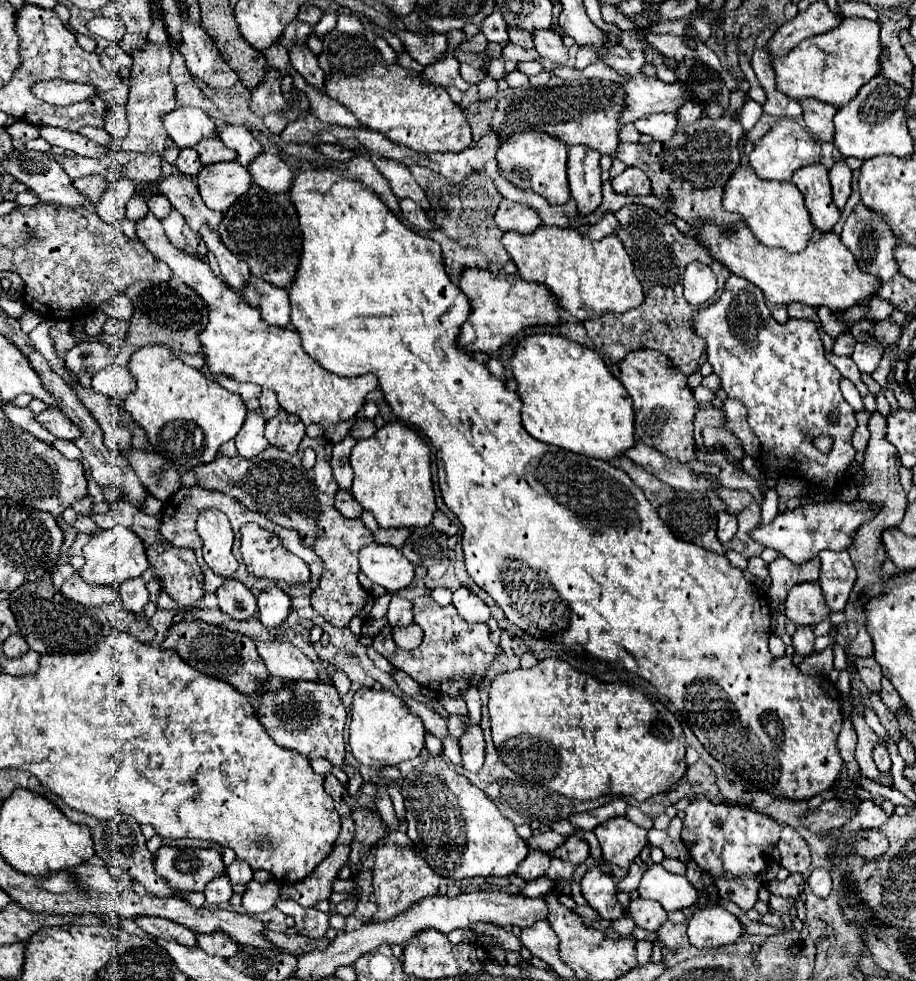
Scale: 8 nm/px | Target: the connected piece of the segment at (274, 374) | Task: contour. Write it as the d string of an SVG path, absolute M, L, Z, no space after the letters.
M151 212L137 222L135 230L147 250L163 260L175 276L179 276L205 300L209 310L209 324L199 334L199 342L205 356L205 366L211 374L231 376L239 382L255 382L261 388L273 390L277 394L279 406L289 414L299 416L305 426L313 422L329 426L351 420L365 404L367 394L377 388L377 378L373 374L341 378L321 368L321 364L317 364L301 348L301 336L297 336L295 328L265 324L261 320L261 312L257 312L257 308L251 308L239 292L217 278L207 260L199 258L193 252L179 252L179 248L173 248L161 228L161 222Z

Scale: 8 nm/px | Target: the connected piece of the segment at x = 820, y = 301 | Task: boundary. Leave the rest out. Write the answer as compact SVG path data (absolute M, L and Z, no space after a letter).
M737 222L731 230L723 230L715 224L703 224L703 226L697 226L695 230L699 234L699 242L711 252L711 256L715 260L719 260L723 266L727 266L733 274L743 276L749 282L753 282L755 286L759 286L763 290L765 298L773 304L803 302L803 304L809 304L815 308L827 306L833 312L845 312L845 310L853 308L855 304L859 304L861 300L871 298L881 288L881 280L877 280L875 276L869 276L857 268L857 260L853 260L853 254L845 248L845 244L841 244L841 238L835 232L813 232L809 246L799 254L791 254L783 248L769 248L769 246L761 244L753 236L753 232L749 232L749 226L745 222Z

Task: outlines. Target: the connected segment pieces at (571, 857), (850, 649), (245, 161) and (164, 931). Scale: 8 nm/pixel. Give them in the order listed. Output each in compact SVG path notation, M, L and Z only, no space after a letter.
M569 836L553 854L561 860L569 860L571 864L579 864L589 856L589 844L577 836Z
M861 626L857 638L847 644L847 660L851 660L851 658L857 660L863 656L873 656L873 642L871 642L871 638L867 638L865 626Z
M225 124L219 128L219 138L227 148L237 152L239 162L243 166L249 166L253 162L253 158L263 152L263 146L249 134L249 130L245 126Z
M141 916L135 920L145 932L149 932L155 938L161 940L175 940L179 944L185 946L197 946L197 934L189 932L189 928L185 928L183 924L173 924L173 920L165 920L165 918L155 918L155 916Z

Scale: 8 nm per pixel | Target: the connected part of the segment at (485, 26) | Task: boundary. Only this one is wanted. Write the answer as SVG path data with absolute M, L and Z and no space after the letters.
M495 10L493 16L489 16L489 18L483 20L483 24L481 24L481 32L487 36L489 42L497 42L497 44L501 44L501 46L509 44L507 24L505 24L505 20L503 20L503 16L501 16L499 10Z

